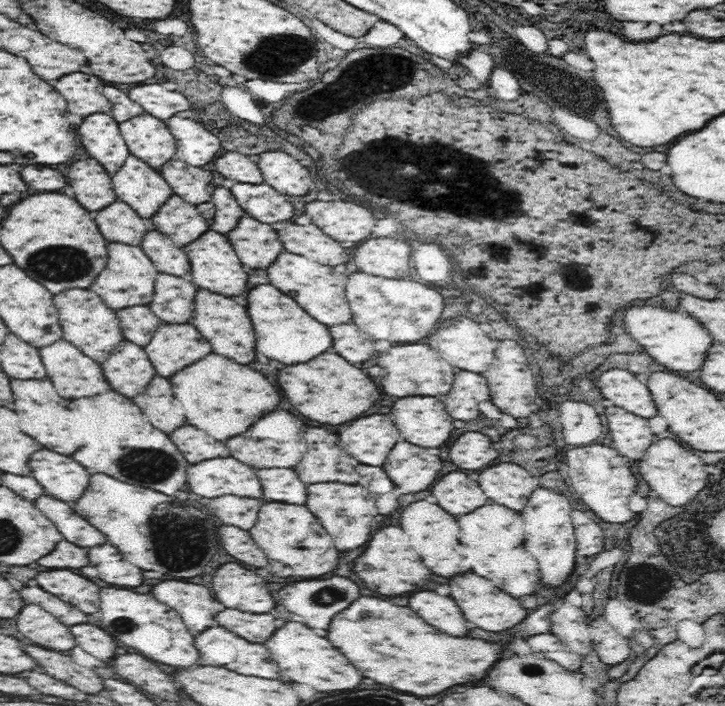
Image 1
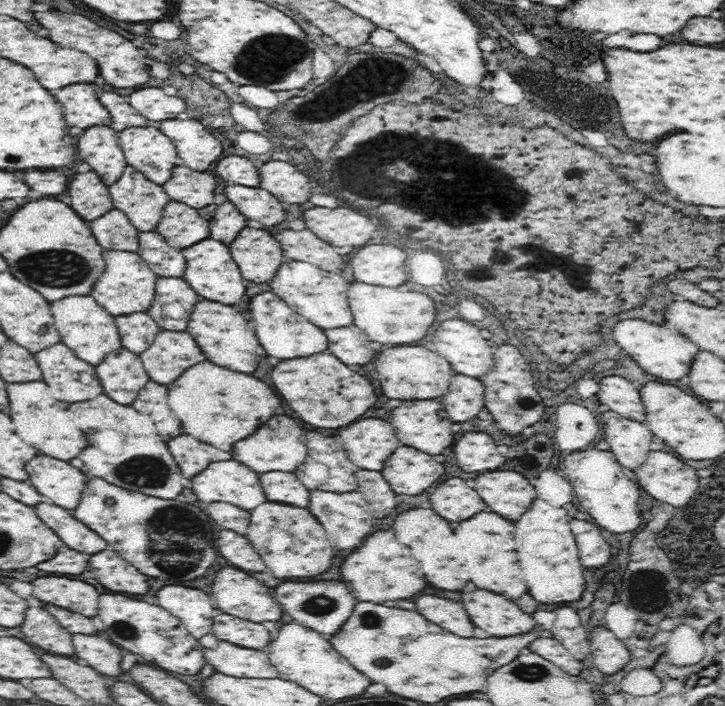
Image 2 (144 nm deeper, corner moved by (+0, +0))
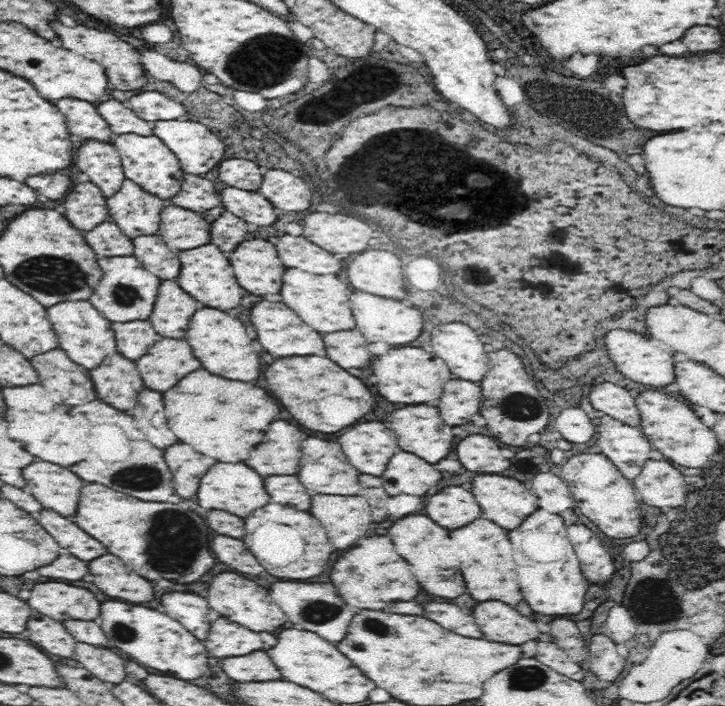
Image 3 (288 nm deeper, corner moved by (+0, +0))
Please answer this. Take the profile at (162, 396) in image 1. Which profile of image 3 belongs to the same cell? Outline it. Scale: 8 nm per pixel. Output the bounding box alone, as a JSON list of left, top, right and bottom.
[130,388,178,448]

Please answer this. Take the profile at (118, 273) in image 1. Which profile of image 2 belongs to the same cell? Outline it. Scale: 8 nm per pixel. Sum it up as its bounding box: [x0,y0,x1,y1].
[90,250,158,318]

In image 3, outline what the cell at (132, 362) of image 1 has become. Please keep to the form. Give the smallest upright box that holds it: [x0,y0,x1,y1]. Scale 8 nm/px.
[90,354,146,410]

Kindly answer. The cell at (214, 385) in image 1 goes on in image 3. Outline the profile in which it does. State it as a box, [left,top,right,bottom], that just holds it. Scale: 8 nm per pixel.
[164,368,280,464]

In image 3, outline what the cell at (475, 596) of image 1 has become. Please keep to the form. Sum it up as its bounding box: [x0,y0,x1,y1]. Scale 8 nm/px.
[474,602,542,646]

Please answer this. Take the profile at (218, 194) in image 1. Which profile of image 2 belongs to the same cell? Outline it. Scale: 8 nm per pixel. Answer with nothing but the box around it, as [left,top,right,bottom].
[210,200,248,246]

